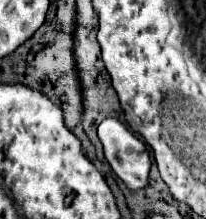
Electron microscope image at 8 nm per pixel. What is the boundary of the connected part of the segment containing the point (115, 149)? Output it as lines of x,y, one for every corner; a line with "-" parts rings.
105,118
99,128
99,138
107,162
127,190
137,192
149,182
149,150
135,132
131,132
117,118

